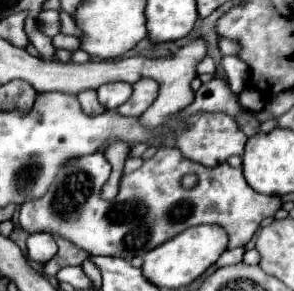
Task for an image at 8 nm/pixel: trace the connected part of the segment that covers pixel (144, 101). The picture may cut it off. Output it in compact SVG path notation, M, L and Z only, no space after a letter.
M139 79L133 85L133 95L127 103L123 103L117 113L123 117L139 117L153 101L155 95L159 93L159 83L155 83L153 79Z

